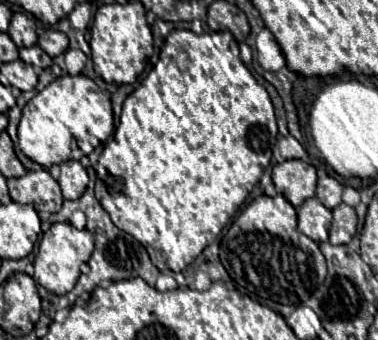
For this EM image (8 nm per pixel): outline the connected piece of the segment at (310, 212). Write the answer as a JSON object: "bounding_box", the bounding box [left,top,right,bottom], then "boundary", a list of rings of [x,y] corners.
{"bounding_box":[298,198,332,242],"boundary":[[[310,198],[308,202],[304,202],[304,206],[300,206],[298,228],[314,242],[328,240],[330,224],[332,224],[332,212],[318,198]]]}

